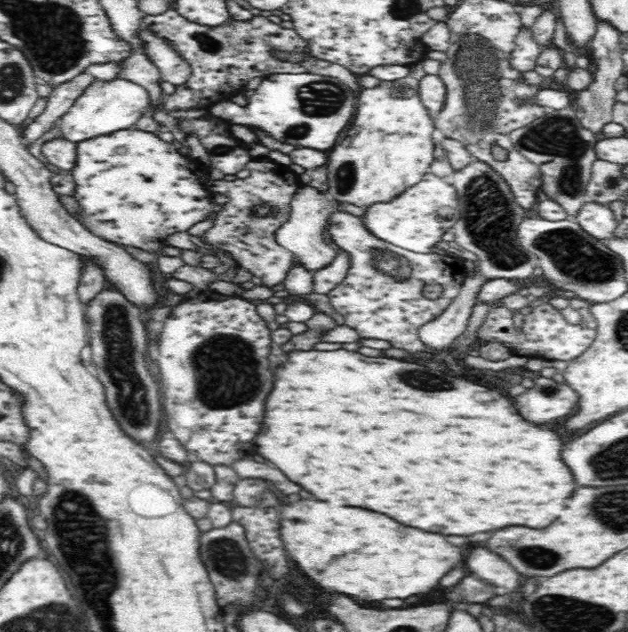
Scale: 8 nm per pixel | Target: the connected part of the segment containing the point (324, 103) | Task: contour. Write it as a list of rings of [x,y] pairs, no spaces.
[[[307,72],[277,73],[262,80],[244,106],[229,98],[209,108],[209,114],[231,124],[243,124],[251,130],[271,132],[285,144],[329,150],[339,140],[339,134],[351,124],[355,116],[357,91],[341,80]]]

